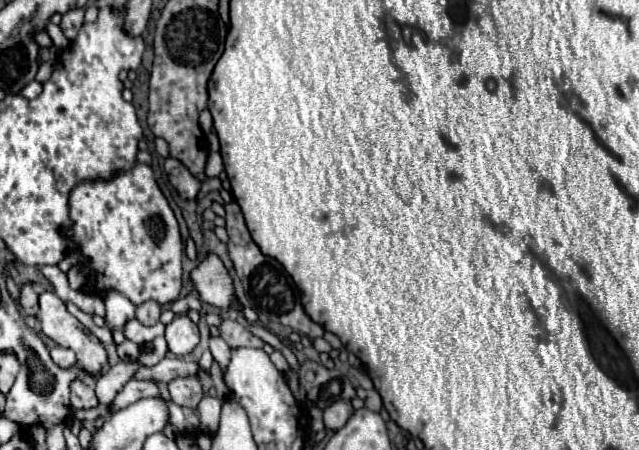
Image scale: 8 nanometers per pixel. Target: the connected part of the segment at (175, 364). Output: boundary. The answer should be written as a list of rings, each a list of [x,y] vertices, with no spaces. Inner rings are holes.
[[[164,358],[158,366],[146,368],[142,366],[142,370],[138,370],[138,374],[134,374],[134,378],[154,378],[156,382],[170,382],[174,378],[194,378],[198,376],[200,366],[198,362],[188,362],[182,358]]]

